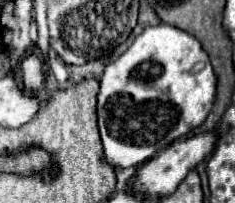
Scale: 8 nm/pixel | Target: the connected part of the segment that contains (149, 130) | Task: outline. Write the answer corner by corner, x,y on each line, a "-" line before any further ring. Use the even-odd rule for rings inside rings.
165,23
145,27
119,59
105,65
101,75
97,119
107,163
113,167
137,167
199,127
213,107
215,83
217,77
209,55
193,35
-
195,65
199,65
197,73
193,73
-
159,103
161,107
153,111
151,105

